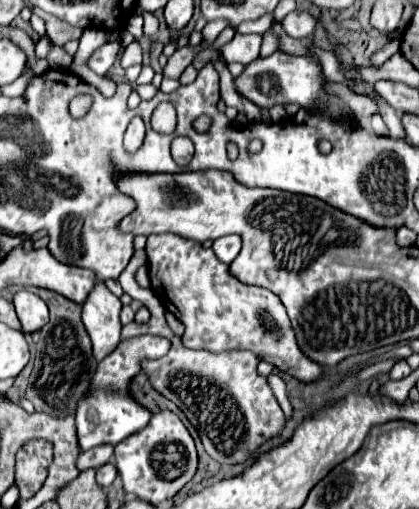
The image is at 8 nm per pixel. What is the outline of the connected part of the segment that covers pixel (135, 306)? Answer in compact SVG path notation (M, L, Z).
M133 300L132 305L122 307L122 311L120 311L120 323L122 323L122 325L126 325L126 323L134 321L136 311L138 311L142 306L143 304L140 301Z

